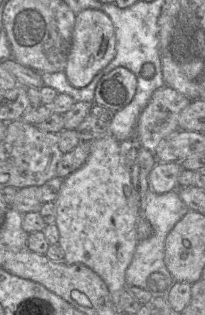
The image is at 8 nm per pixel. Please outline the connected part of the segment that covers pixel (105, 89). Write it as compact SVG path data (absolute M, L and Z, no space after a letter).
M116 67L103 75L97 83L94 104L116 112L131 102L136 88L135 74L125 67Z

